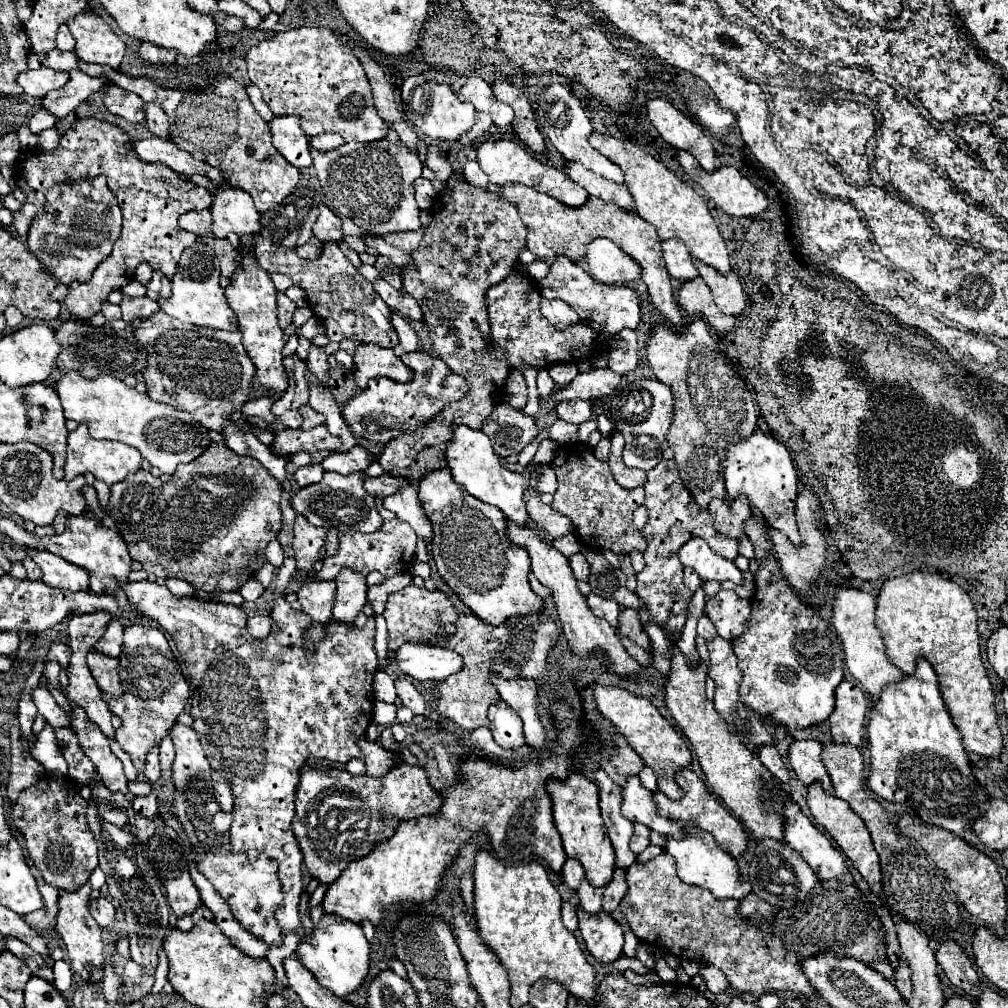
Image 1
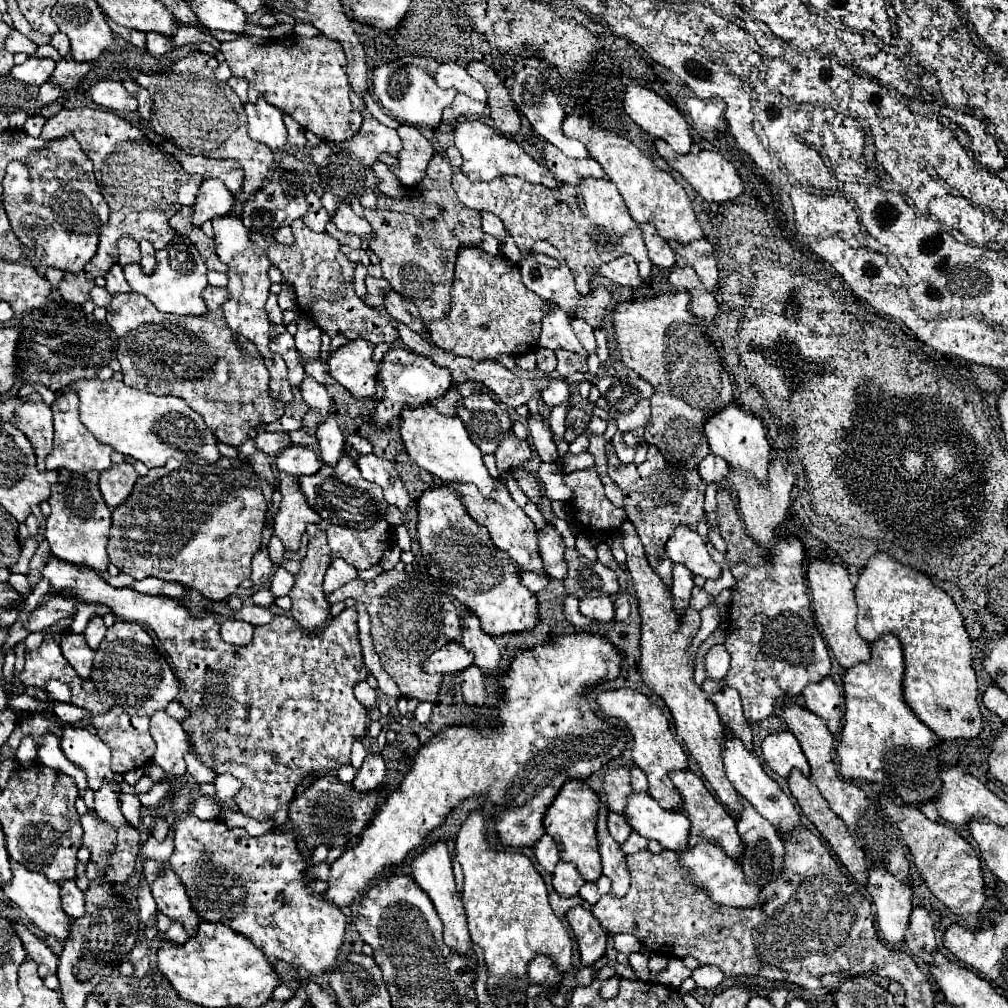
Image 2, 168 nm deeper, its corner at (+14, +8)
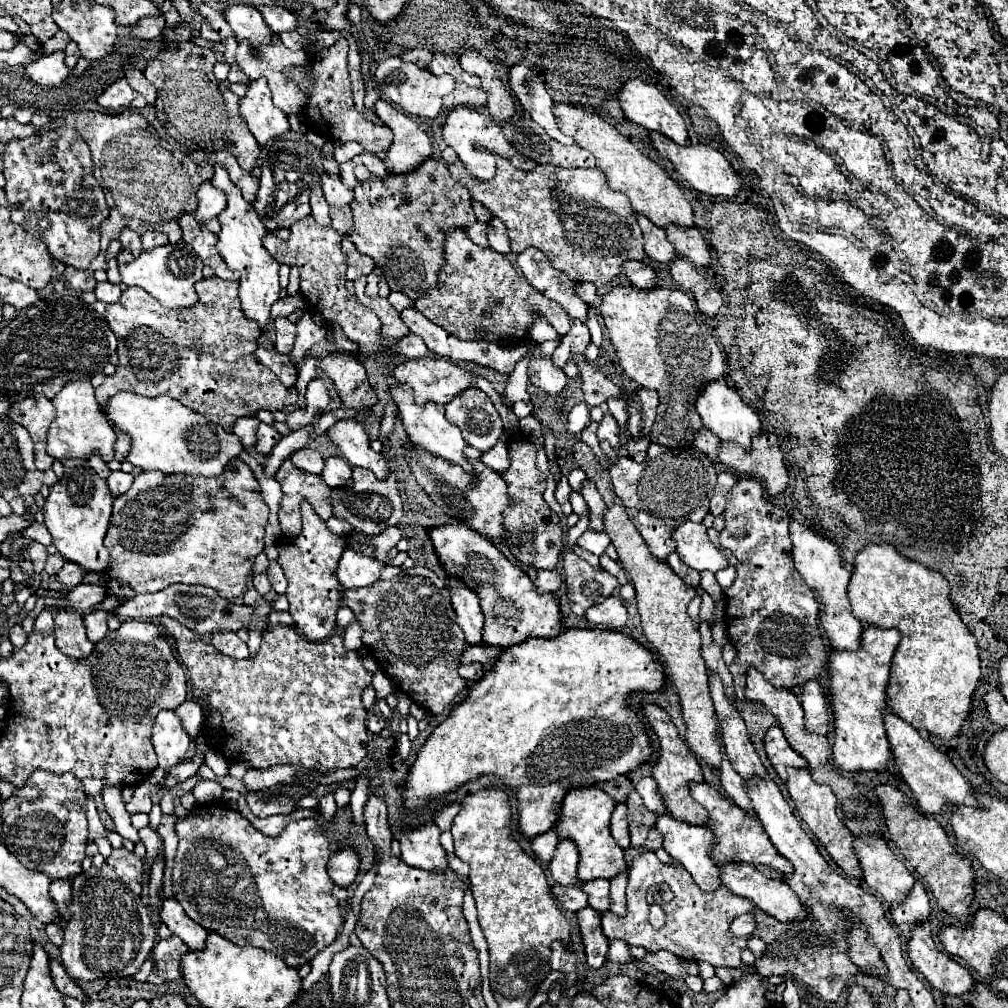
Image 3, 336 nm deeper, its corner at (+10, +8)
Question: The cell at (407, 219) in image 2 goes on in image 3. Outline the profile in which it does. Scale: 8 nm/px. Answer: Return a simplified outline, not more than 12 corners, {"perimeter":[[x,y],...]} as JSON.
{"perimeter":[[443,159],[353,193],[351,241],[411,301],[477,221]]}

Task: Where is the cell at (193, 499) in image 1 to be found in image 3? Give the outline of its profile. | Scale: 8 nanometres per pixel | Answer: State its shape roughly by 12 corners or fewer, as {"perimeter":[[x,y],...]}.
{"perimeter":[[239,457],[143,471],[113,503],[107,573],[235,601],[269,507]]}

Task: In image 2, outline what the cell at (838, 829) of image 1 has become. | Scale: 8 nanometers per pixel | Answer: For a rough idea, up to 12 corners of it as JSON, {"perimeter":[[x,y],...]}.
{"perimeter":[[799,769],[787,777],[801,813],[865,885],[865,853]]}

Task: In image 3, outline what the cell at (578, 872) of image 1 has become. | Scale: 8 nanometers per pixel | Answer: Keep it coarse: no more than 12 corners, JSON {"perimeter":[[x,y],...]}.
{"perimeter":[[553,831],[531,841],[535,857],[541,863],[553,859],[559,843]]}

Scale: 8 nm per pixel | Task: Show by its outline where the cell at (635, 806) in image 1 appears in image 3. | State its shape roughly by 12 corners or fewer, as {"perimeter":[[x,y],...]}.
{"perimeter":[[657,815],[663,849],[703,891],[721,885],[711,829]]}

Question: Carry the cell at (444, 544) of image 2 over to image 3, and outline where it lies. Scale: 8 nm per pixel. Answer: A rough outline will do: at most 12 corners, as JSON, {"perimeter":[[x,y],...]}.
{"perimeter":[[461,523],[429,537],[477,593],[483,643],[561,633],[553,595]]}

